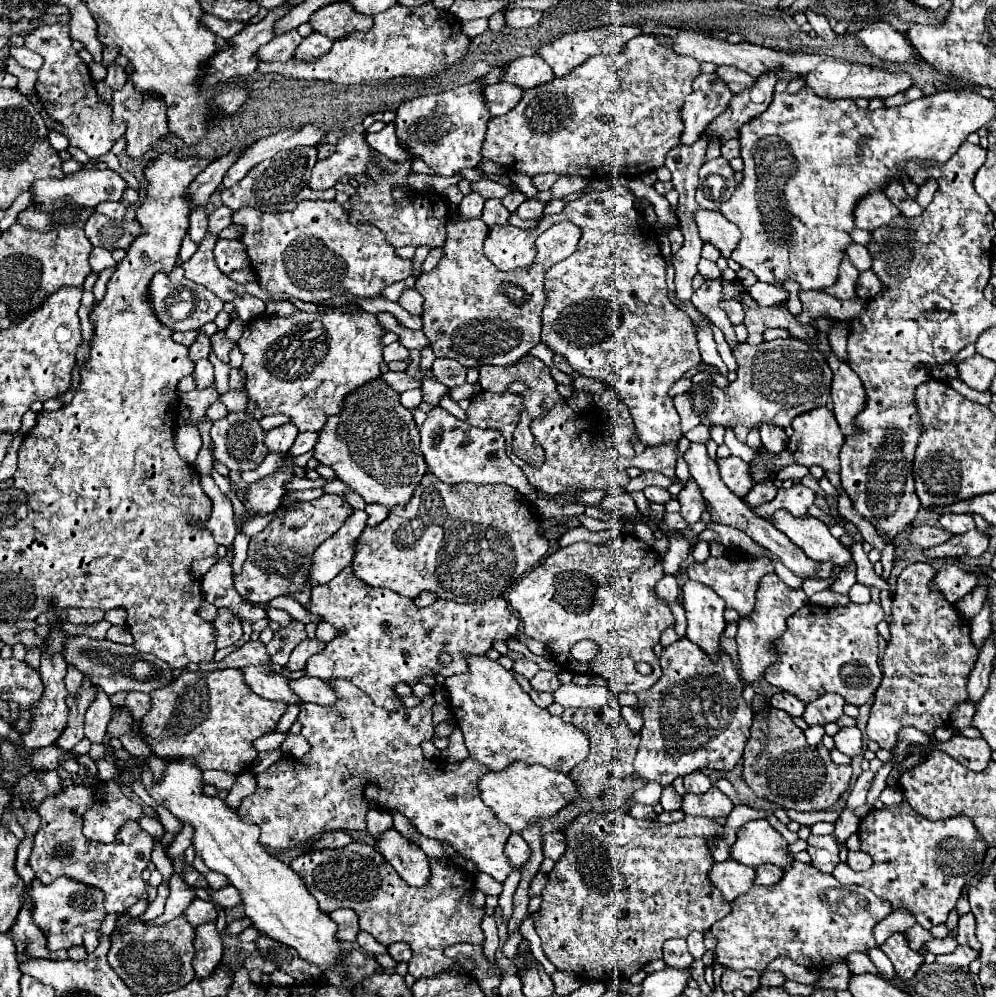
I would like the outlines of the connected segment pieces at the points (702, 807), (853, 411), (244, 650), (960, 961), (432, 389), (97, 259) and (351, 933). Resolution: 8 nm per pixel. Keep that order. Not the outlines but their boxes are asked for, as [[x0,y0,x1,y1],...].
[[682,787,732,817],[826,353,866,435],[200,641,270,671],[936,947,978,967],[422,379,448,405],[88,247,116,273],[330,909,360,941]]

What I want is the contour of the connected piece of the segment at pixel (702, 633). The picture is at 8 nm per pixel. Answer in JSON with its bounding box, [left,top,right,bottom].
[682,581,724,661]

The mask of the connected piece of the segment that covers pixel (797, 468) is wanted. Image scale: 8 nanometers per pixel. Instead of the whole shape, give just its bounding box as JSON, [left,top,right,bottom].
[776,464,803,482]

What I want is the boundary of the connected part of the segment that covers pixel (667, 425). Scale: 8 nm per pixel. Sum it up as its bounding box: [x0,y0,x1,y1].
[484,187,702,447]

